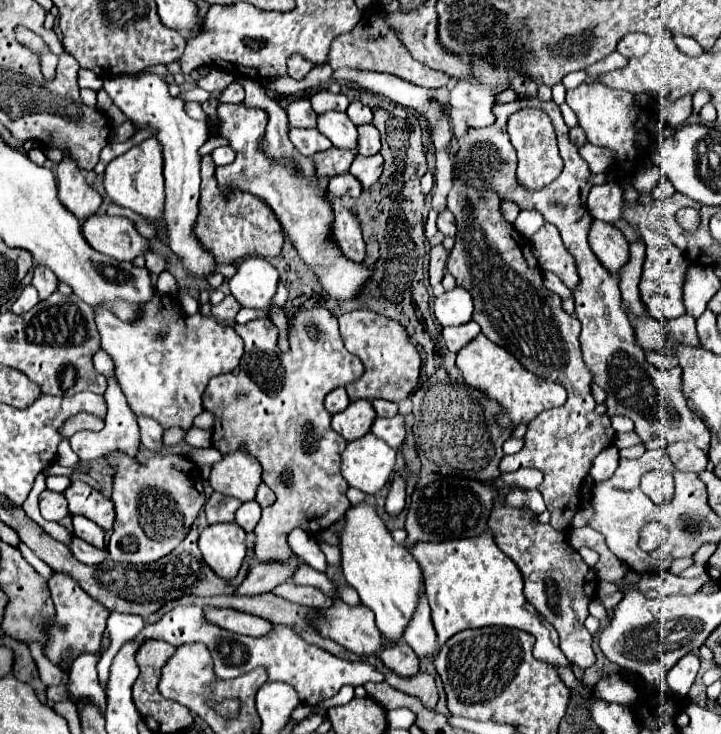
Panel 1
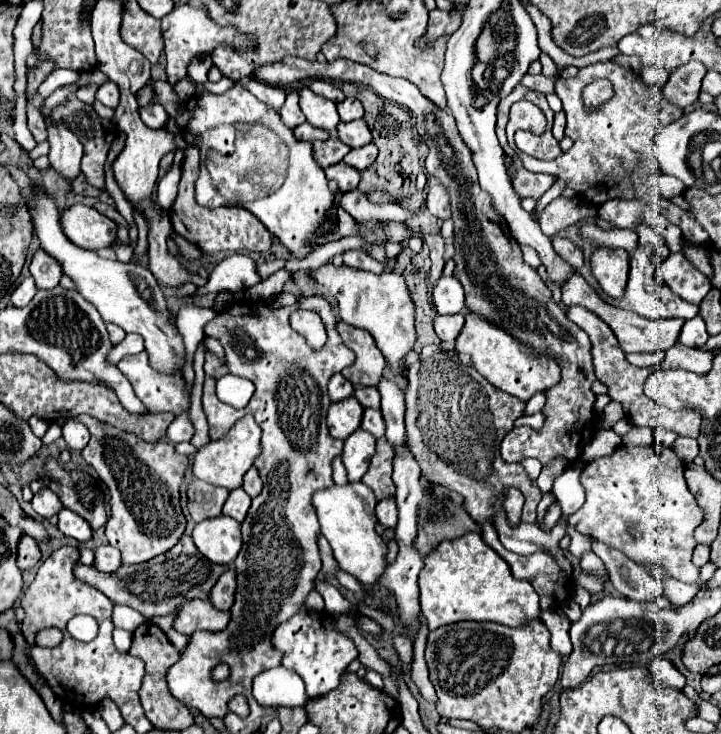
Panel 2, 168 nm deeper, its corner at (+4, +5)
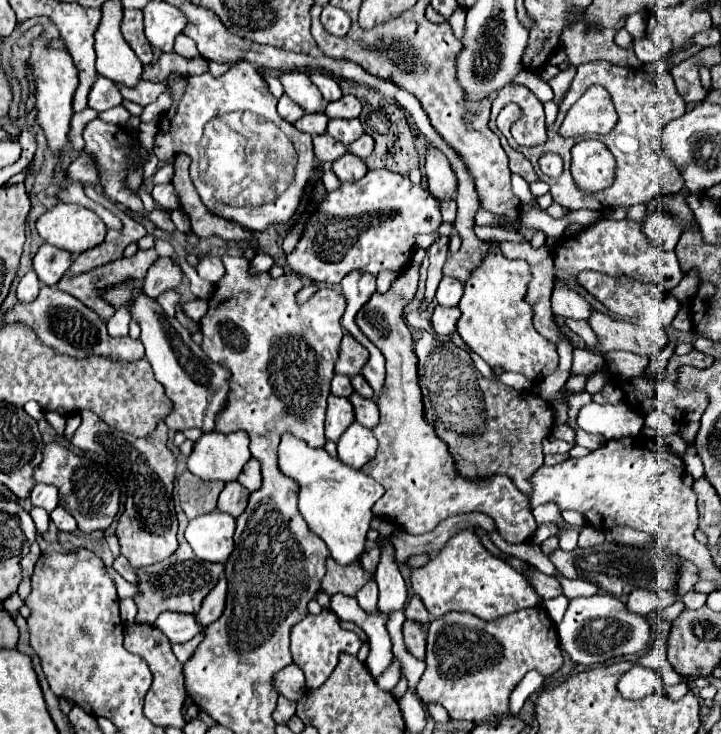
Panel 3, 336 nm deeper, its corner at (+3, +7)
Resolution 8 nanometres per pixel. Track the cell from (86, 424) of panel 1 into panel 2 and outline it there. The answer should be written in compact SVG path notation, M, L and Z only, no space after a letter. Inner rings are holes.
M79 414L77 420L81 424L85 424L87 430L91 432L91 440L81 450L81 456L87 464L91 464L97 470L99 478L107 484L107 488L111 492L111 500L109 500L111 518L107 522L105 534L109 538L109 544L121 550L123 564L141 564L141 562L147 562L147 560L167 552L169 548L173 548L185 530L185 516L181 514L181 506L179 506L179 486L181 486L183 474L189 464L187 456L177 454L175 446L167 440L159 440L159 442L151 444L145 440L139 440L135 434L117 430L87 414Z

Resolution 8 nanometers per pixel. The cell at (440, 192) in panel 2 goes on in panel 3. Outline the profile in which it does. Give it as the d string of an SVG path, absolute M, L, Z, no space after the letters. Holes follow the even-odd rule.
M428 148L424 170L426 170L428 190L438 202L446 202L456 196L456 184L458 184L456 174L440 150Z

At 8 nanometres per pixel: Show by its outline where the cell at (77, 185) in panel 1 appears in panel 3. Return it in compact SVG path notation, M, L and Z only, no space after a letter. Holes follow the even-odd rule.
M36 38L32 44L32 54L30 54L30 62L34 66L34 76L36 76L36 108L38 108L38 124L42 126L46 138L48 138L48 146L54 154L64 152L72 142L70 142L70 120L74 116L72 110L72 98L74 92L80 84L78 76L78 68L72 62L72 56L60 50L52 50L46 46L44 38Z

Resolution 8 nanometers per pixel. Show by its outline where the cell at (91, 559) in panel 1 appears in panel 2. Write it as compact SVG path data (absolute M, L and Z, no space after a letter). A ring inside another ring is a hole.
M99 546L95 550L95 568L101 572L115 572L121 566L121 554L113 546Z

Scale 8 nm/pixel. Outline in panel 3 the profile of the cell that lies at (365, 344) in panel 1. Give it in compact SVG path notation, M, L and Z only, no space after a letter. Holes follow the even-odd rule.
M344 334L342 346L340 346L340 358L336 362L336 372L350 378L358 376L364 364L368 362L368 358L370 358L370 352L352 334Z

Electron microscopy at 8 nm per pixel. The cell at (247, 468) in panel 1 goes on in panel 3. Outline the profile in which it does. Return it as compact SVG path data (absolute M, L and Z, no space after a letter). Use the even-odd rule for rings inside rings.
M244 430L230 434L206 432L194 444L188 458L188 470L204 480L232 482L252 456L248 444L250 438Z

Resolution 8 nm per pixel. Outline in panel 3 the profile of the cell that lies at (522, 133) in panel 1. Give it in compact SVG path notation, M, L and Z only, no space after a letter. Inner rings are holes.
M600 60L600 62L584 62L576 68L576 76L570 84L570 90L566 94L566 98L560 102L560 110L558 110L558 118L560 122L564 122L568 110L572 108L572 104L584 94L584 90L592 84L604 84L604 88L612 94L612 102L616 106L616 112L618 112L618 124L614 126L614 130L606 136L602 136L602 142L612 150L612 154L616 156L617 168L614 183L608 188L596 192L593 194L585 194L580 191L580 188L576 186L570 174L570 148L582 140L580 138L564 138L564 136L558 136L560 132L554 130L554 126L550 128L550 138L548 138L548 144L544 146L536 146L536 148L524 148L520 144L516 144L512 134L510 134L510 126L522 116L522 108L514 106L514 103L508 104L502 108L502 112L498 114L498 130L508 138L510 146L518 152L522 152L530 162L538 178L548 182L550 184L550 194L554 196L554 202L558 202L560 206L566 206L570 210L580 210L580 208L586 208L590 210L598 210L598 212L604 212L608 208L614 206L634 206L634 204L644 204L644 202L650 202L652 198L656 196L662 196L662 194L674 194L678 190L682 190L684 186L684 180L680 176L680 172L676 170L676 166L664 156L662 148L660 148L660 140L658 140L658 134L660 134L660 128L670 122L672 118L678 118L686 112L686 104L684 100L680 98L680 94L676 92L676 86L674 86L674 80L668 72L660 74L660 78L656 80L652 74L644 72L644 70L638 70L638 68L622 68L622 66L616 66L612 62L606 62L606 60ZM544 150L552 150L556 154L562 156L564 160L564 172L562 176L558 178L550 178L550 176L544 176L538 168L538 160L542 156Z

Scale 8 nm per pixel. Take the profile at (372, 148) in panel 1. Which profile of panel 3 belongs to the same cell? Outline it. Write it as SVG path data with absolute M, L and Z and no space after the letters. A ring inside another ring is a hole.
M358 118L354 120L330 120L328 122L328 134L342 142L344 146L350 146L354 140L358 140L364 134L362 122Z

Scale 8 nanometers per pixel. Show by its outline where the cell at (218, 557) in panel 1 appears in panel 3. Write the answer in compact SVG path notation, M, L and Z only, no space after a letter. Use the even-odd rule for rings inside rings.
M218 510L190 520L186 528L186 540L200 560L226 562L234 550L236 520Z

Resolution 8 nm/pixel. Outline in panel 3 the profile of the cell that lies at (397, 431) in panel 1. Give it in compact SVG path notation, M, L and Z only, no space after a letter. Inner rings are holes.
M352 394L350 402L354 406L354 414L356 414L356 422L360 422L366 428L376 428L378 420L380 420L380 412L378 412L378 404L374 400L366 400L360 394Z

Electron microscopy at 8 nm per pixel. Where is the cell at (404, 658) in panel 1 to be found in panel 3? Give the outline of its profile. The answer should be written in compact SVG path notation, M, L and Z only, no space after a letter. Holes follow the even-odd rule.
M406 620L404 622L404 644L406 644L406 650L418 658L418 660L424 660L424 652L426 652L426 634L422 632L422 626L418 622L412 622L412 620Z

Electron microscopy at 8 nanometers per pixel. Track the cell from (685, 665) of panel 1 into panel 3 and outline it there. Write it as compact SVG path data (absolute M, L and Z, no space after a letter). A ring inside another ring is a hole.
M636 664L628 674L624 674L620 678L618 688L620 688L620 694L624 694L624 698L640 700L640 698L646 698L650 694L662 692L664 684L662 684L662 678L658 672Z

